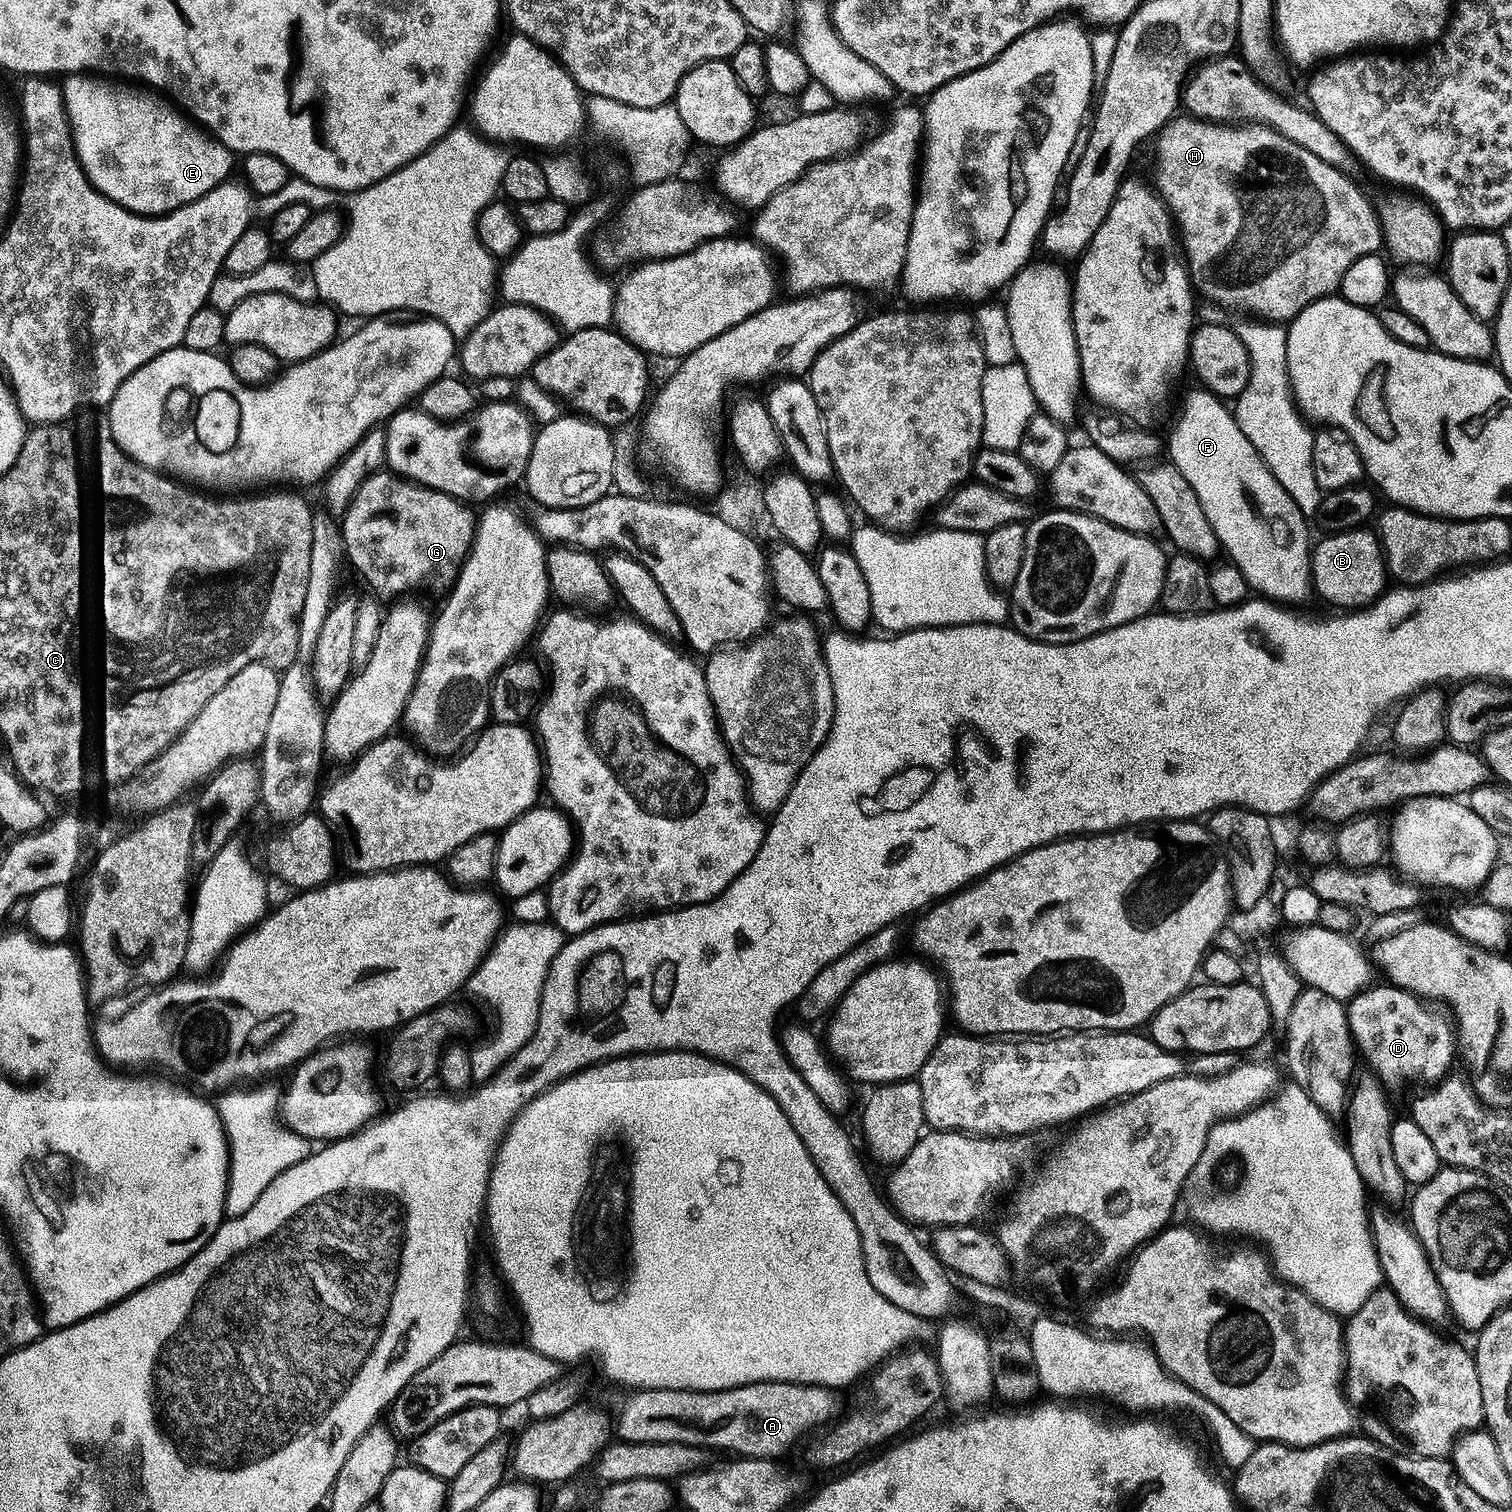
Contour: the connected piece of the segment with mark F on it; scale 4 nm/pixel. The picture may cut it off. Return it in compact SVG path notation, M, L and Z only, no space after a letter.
M1207 390L1199 391L1190 393L1188 401L1185 402L1184 413L1181 414L1180 421L1177 422L1176 429L1172 432L1172 437L1166 440L1167 455L1169 452L1172 455L1169 456L1171 463L1175 464L1178 470L1182 470L1182 478L1186 478L1186 482L1190 482L1190 486L1194 486L1194 494L1198 494L1198 502L1202 502L1202 510L1206 510L1206 518L1210 518L1210 526L1214 526L1214 534L1218 534L1221 549L1226 553L1226 556L1228 552L1227 559L1235 564L1238 570L1242 570L1242 574L1246 574L1249 589L1253 593L1259 594L1261 597L1281 606L1300 606L1296 604L1304 604L1308 599L1313 599L1314 596L1312 586L1314 540L1308 537L1309 517L1304 516L1302 510L1298 510L1294 498L1290 498L1290 494L1286 494L1286 490L1282 490L1278 478L1274 478L1274 474L1268 469L1266 462L1258 454L1258 450L1254 450L1250 438L1246 438L1246 434L1242 434L1242 430L1238 426L1235 415L1230 411L1229 405L1225 401L1218 399L1212 392Z

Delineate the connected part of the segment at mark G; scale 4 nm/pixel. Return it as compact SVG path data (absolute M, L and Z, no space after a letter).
M381 470L369 477L357 491L343 517L342 529L347 559L352 559L353 566L381 592L381 597L404 598L412 594L415 588L424 588L427 584L455 585L456 577L472 552L472 545L476 543L478 516L471 510L473 511L467 503L455 500L445 492L435 492L433 488L424 488L403 476Z

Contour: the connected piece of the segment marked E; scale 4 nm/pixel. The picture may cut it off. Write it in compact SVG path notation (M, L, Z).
M72 74L62 85L75 154L84 165L89 182L106 199L139 216L167 216L169 212L198 202L198 198L206 198L206 194L233 179L234 154L222 141L155 91L143 92L140 89L143 87L127 88L124 84L111 84L108 80L111 79L96 74Z

